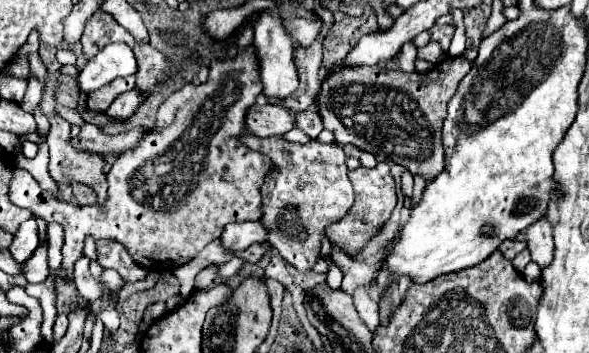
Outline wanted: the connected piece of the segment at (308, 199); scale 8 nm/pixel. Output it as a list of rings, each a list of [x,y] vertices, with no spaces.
[[[243,134],[239,138],[247,148],[269,156],[273,168],[263,182],[263,222],[267,230],[267,242],[279,250],[279,254],[297,270],[313,268],[321,252],[323,230],[345,216],[353,204],[353,188],[347,178],[345,152],[333,144],[309,142],[295,144],[283,136],[259,138]]]

